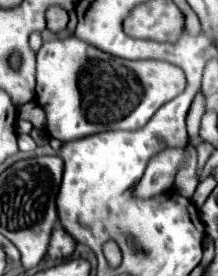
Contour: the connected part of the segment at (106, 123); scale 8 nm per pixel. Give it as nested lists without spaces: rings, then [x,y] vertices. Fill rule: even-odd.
[[[75,34],[45,42],[37,52],[37,104],[47,116],[47,136],[63,144],[105,130],[137,130],[183,90],[185,74],[181,68],[161,60],[123,60],[101,52]]]

